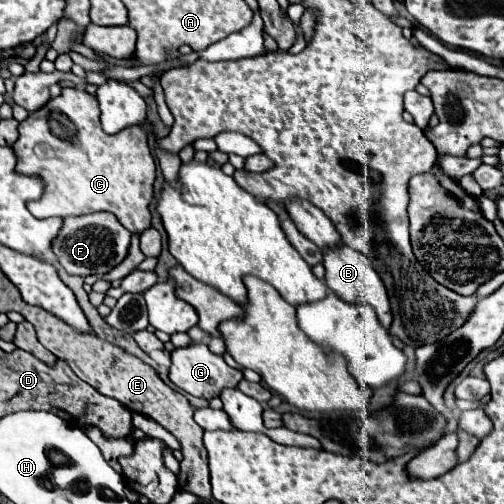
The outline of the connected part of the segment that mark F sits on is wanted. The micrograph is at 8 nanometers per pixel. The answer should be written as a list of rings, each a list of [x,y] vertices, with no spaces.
[[[95,213],[87,217],[63,219],[63,227],[53,239],[51,251],[55,253],[57,261],[63,265],[63,269],[69,275],[79,275],[79,277],[99,275],[101,277],[125,259],[129,241],[131,241],[131,233],[127,233],[127,229],[123,229],[123,225],[119,225],[119,221],[111,217],[111,213]]]

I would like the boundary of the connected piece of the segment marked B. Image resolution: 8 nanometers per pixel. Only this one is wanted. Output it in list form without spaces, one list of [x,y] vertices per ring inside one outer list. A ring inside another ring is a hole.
[[[337,245],[335,249],[323,249],[323,267],[325,267],[327,287],[333,293],[337,293],[343,301],[349,301],[349,303],[369,303],[375,309],[379,323],[385,329],[391,327],[391,309],[389,309],[385,285],[381,281],[381,277],[377,275],[377,271],[373,269],[371,261],[363,253],[347,247],[347,245]]]

